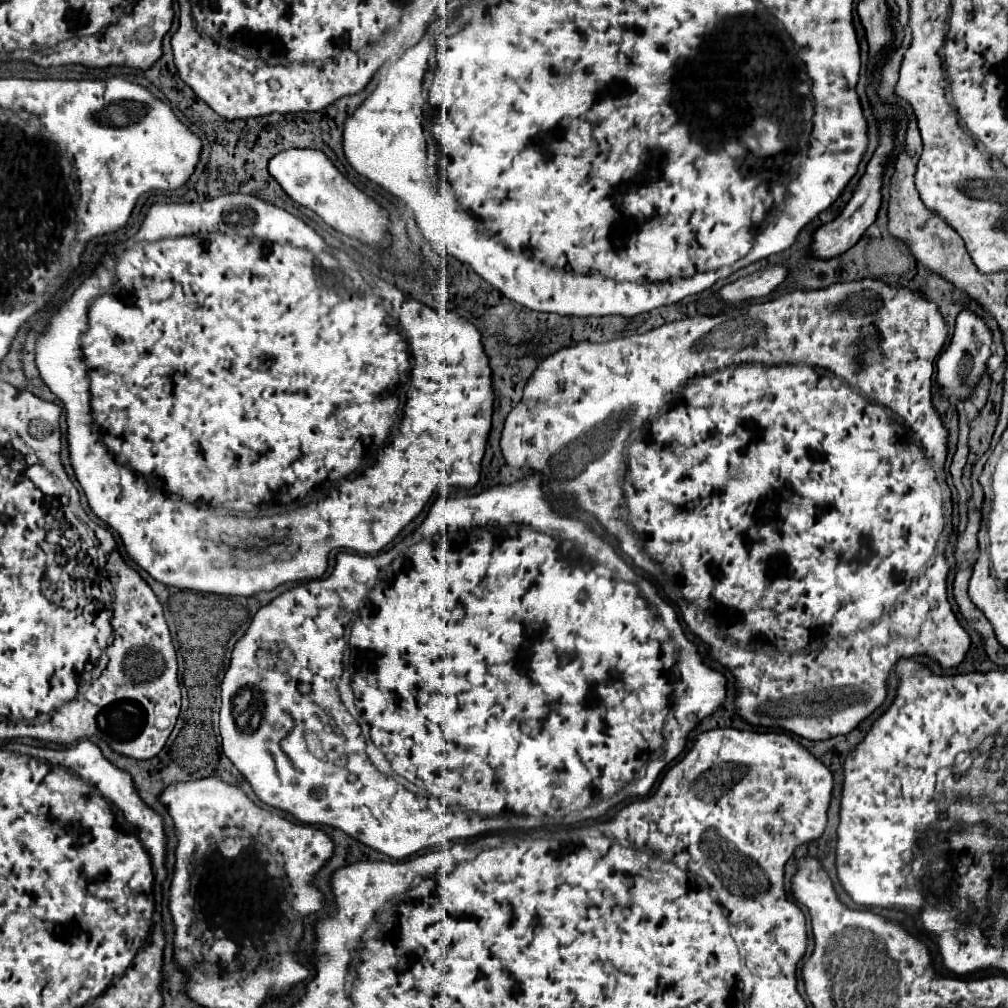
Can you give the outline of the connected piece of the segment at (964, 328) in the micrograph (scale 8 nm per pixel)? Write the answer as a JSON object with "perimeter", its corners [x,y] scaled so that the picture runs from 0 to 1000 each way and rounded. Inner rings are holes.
{"perimeter":[[[953,308],[949,313],[949,319],[947,319],[947,329],[945,329],[943,341],[930,357],[930,367],[932,367],[930,377],[934,381],[934,389],[938,393],[945,393],[945,395],[961,395],[965,389],[965,383],[977,369],[977,361],[979,361],[981,353],[983,353],[981,323],[977,321],[977,317],[973,313],[965,312],[963,308]],[[951,377],[957,377],[957,381],[949,381]]]}

